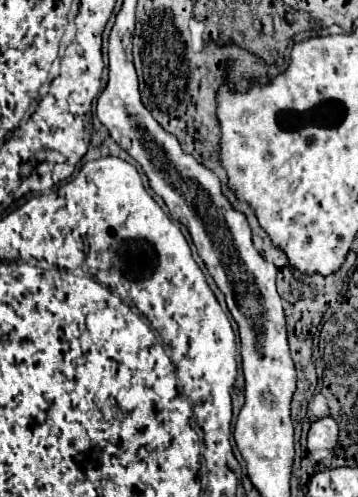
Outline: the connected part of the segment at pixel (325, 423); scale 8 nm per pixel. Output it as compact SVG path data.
M322 417L312 423L308 433L308 451L334 449L338 441L338 423L332 417Z

